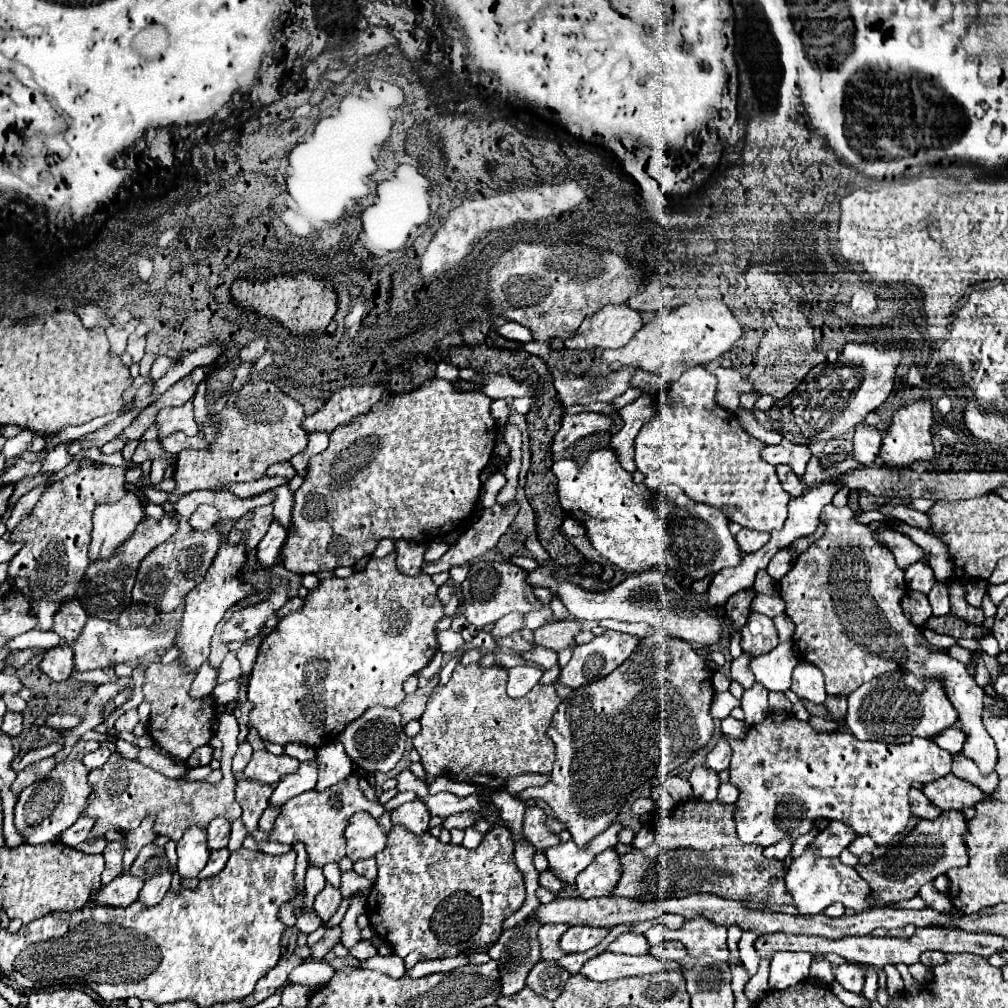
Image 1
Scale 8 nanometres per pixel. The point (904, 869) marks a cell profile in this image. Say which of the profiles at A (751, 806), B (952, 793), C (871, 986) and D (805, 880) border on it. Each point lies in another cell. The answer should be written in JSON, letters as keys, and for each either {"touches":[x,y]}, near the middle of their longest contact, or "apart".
{"A":{"touches":[894,842]},"B":{"touches":[951,809]},"C":"apart","D":{"touches":[867,885]}}

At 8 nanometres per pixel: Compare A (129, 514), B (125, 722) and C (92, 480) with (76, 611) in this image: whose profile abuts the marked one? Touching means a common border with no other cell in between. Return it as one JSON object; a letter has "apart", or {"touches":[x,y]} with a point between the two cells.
{"A":"apart","B":"apart","C":{"touches":[58,609]}}

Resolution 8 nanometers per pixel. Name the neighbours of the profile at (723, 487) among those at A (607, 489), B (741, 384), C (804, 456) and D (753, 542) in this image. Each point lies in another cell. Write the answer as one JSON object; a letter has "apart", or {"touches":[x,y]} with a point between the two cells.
{"A":{"touches":[689,496]},"B":{"touches":[715,393]},"C":{"touches":[765,459]},"D":{"touches":[756,529]}}

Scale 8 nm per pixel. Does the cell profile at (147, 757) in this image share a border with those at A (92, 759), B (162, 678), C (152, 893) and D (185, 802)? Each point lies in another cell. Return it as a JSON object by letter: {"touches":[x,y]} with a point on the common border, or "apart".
{"A":"apart","B":{"touches":[170,753]},"C":"apart","D":{"touches":[158,771]}}

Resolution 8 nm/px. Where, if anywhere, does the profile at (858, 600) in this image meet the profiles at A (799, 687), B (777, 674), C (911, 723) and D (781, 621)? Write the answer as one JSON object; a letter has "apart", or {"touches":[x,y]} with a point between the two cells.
{"A":{"touches":[819,670]},"B":{"touches":[795,649]},"C":{"touches":[920,679]},"D":{"touches":[792,623]}}

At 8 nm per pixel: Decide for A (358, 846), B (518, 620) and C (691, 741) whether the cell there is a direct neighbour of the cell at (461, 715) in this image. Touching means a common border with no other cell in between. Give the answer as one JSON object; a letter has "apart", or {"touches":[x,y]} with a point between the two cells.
{"A":"apart","B":"apart","C":{"touches":[550,738]}}

